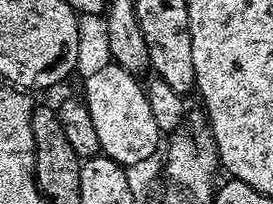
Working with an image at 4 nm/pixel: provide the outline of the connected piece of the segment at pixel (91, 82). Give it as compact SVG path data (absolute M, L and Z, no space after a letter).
M107 65L98 67L85 80L82 100L88 106L90 120L94 120L101 151L118 165L128 167L155 155L162 146L162 133L158 124L154 124L154 115L150 113L150 100L144 94L141 79L120 66Z

